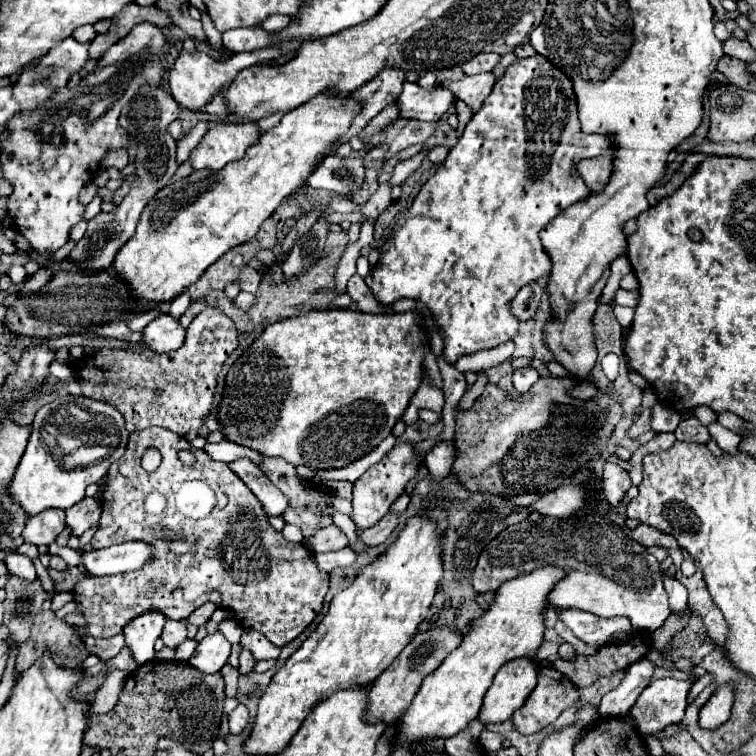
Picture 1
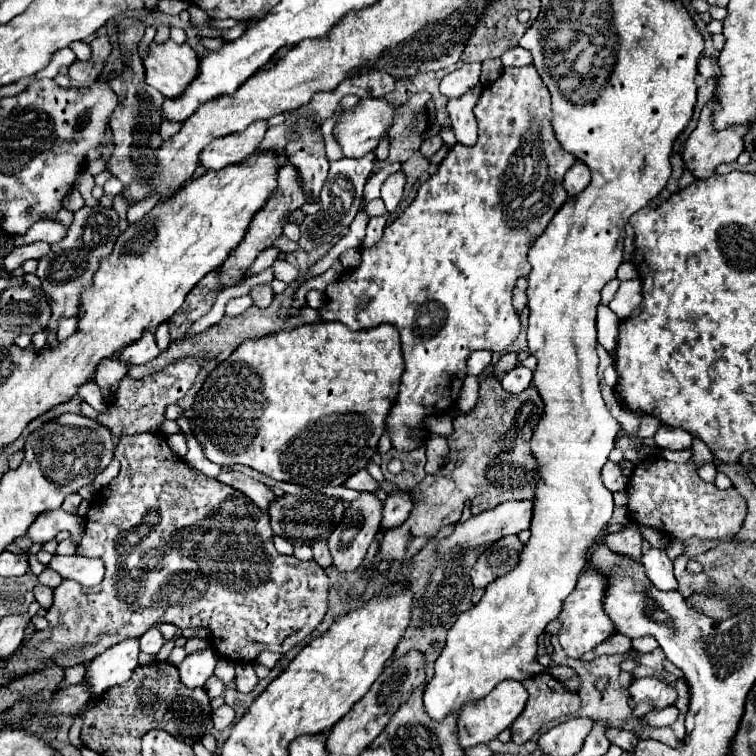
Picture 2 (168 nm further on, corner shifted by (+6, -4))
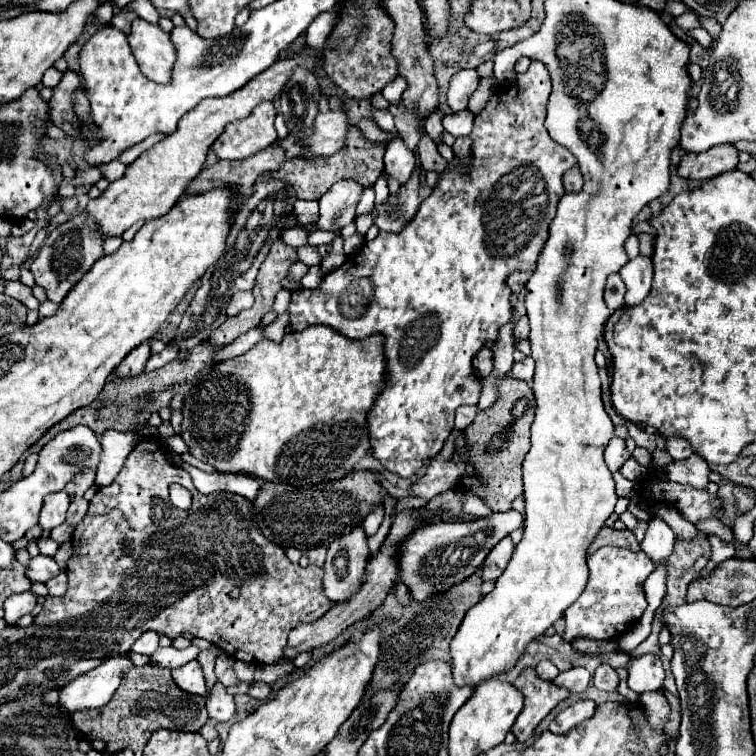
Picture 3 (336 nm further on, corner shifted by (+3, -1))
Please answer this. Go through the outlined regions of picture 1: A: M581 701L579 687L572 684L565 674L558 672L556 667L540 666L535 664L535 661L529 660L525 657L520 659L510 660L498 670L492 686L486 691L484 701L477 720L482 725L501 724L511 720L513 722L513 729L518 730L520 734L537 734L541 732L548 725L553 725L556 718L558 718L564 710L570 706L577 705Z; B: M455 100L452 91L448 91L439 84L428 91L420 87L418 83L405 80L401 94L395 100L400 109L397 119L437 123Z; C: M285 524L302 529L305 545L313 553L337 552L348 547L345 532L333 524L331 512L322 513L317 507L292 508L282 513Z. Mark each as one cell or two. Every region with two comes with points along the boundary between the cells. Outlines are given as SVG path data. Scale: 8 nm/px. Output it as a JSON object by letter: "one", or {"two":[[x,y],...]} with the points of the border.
{"A":{"two":[[539,665],[536,670],[536,685],[522,705],[511,716],[511,719]]},"B":"one","C":{"two":[[332,524],[320,527],[313,534],[304,538]]}}

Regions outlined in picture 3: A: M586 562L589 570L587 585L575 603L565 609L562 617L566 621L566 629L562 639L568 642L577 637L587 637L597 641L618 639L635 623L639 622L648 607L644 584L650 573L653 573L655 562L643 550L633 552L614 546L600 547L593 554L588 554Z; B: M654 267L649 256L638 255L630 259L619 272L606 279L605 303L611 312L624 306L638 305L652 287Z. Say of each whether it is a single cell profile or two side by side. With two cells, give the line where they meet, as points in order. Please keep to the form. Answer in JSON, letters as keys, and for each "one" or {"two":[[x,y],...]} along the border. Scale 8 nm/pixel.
{"A":"one","B":{"two":[[619,272],[625,288],[623,297],[625,305]]}}

